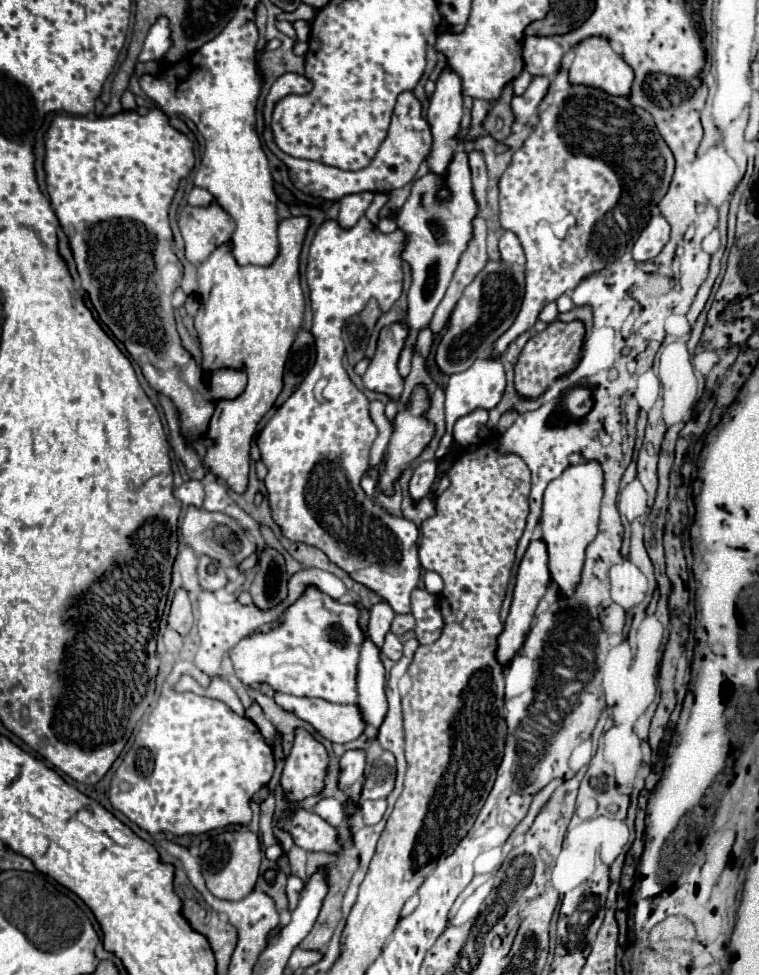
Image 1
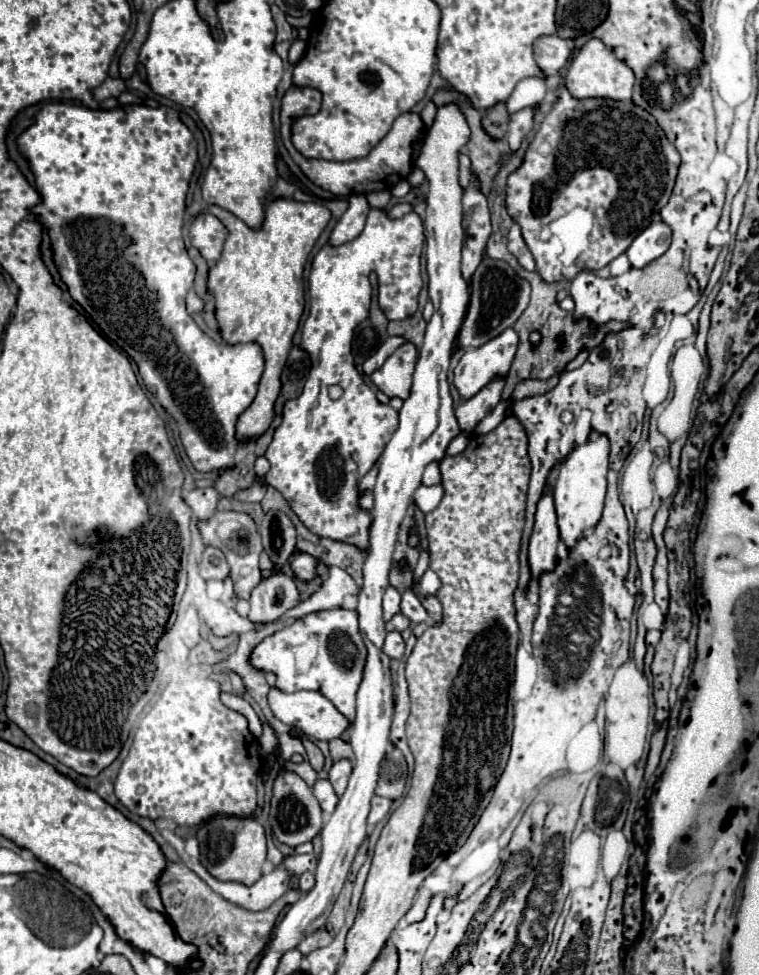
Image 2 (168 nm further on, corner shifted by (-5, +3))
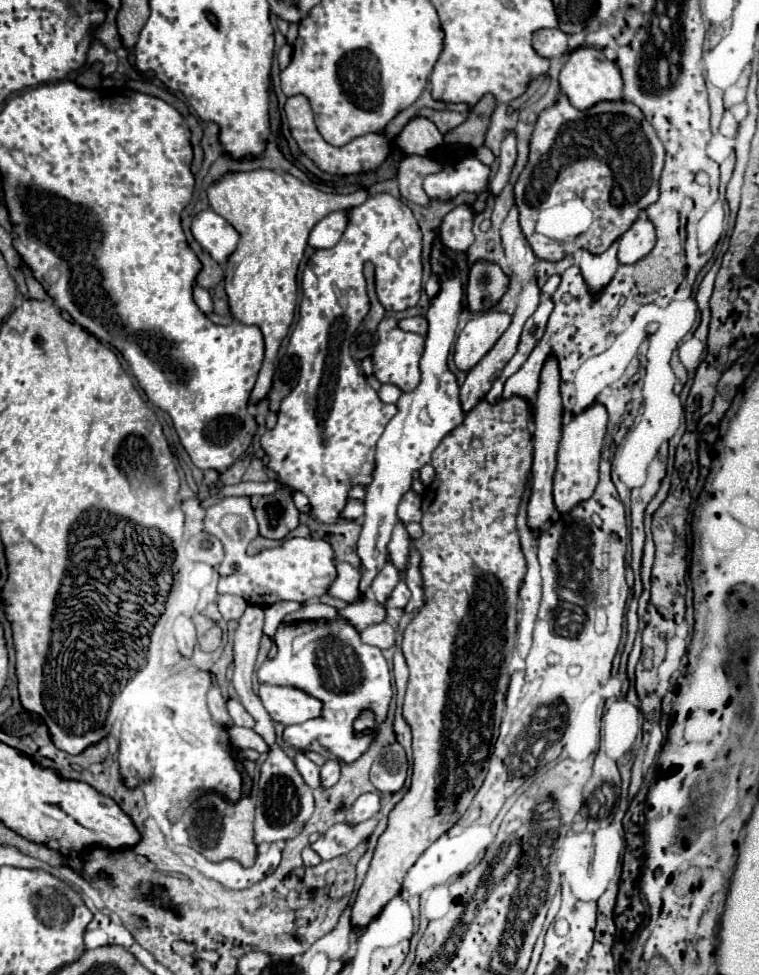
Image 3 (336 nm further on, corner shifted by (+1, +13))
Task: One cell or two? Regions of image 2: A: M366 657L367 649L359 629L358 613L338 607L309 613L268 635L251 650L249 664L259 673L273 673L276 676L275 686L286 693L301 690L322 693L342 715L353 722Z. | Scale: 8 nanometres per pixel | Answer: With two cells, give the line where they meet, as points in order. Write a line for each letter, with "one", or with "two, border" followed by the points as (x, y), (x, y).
A: one

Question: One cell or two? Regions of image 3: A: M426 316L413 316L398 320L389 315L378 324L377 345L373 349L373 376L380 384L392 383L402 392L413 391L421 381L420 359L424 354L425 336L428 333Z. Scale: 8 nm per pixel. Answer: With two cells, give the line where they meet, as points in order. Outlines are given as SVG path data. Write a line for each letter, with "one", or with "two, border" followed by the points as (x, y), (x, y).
A: two, border (399, 320), (398, 324), (404, 330), (417, 332), (424, 336)

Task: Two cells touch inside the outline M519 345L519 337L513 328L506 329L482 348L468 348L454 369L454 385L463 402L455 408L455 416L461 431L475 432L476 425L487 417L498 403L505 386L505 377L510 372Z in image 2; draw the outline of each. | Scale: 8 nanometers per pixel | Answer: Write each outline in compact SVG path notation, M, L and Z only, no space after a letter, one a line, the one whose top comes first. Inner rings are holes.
M513 328L506 329L482 348L468 348L454 369L454 385L462 400L474 397L490 381L505 378L510 372L519 345Z
M498 377L490 381L482 391L476 393L474 397L463 400L455 408L455 416L461 431L475 432L476 425L487 417L498 403L501 403L501 394L504 390L505 378Z

